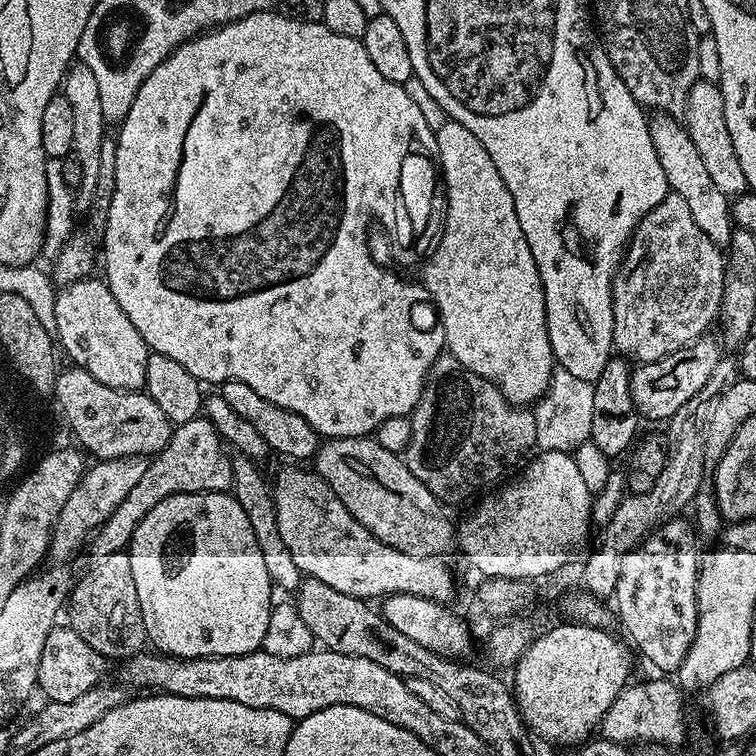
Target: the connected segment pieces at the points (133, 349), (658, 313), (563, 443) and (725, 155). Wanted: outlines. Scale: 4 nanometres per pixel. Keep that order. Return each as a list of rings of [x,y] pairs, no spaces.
[[[100,278],[76,280],[63,285],[56,293],[55,339],[77,368],[86,370],[102,386],[127,392],[139,392],[146,382],[146,362],[150,355],[148,343],[134,330],[134,322],[126,318],[126,310],[118,306],[118,298]]]
[[[669,191],[668,196],[662,198],[662,202],[658,206],[654,206],[654,210],[650,210],[650,214],[646,214],[638,227],[632,231],[632,239],[629,240],[628,246],[624,250],[624,259],[620,261],[620,267],[616,270],[616,277],[612,280],[612,305],[614,306],[613,349],[621,357],[631,358],[633,361],[636,359],[636,362],[649,364],[655,360],[672,356],[678,350],[694,344],[698,337],[705,335],[711,329],[708,328],[711,324],[713,327],[717,323],[722,294],[724,293],[725,267],[725,253],[714,242],[710,242],[710,238],[706,238],[706,234],[702,234],[702,230],[698,227],[698,222],[694,222],[694,214],[690,214],[690,206],[686,206],[685,200],[677,192]]]
[[[556,366],[548,390],[534,405],[536,448],[540,452],[575,453],[576,449],[591,441],[590,425],[594,419],[594,383],[577,378],[570,370]]]
[[[697,79],[696,85],[688,95],[688,106],[682,113],[682,120],[710,174],[710,179],[717,184],[718,190],[722,190],[722,194],[730,198],[745,195],[749,186],[746,174],[742,174],[742,166],[738,166],[738,154],[734,154],[734,141],[730,138],[730,129],[726,127],[726,106],[722,102],[719,83]]]

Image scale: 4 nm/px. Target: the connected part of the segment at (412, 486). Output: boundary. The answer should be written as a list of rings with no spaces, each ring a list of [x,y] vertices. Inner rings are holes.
[[[338,436],[328,438],[321,443],[314,457],[314,471],[342,498],[342,506],[354,514],[370,534],[374,534],[386,546],[394,546],[394,550],[402,550],[402,554],[416,554],[418,556],[443,557],[444,552],[454,548],[454,520],[447,516],[445,505],[425,484],[418,482],[414,474],[404,465],[403,459],[397,453],[378,446],[372,436]]]

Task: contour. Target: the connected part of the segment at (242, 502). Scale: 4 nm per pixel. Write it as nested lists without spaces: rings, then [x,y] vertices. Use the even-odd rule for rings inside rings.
[[[239,454],[231,457],[232,462],[232,487],[231,495],[236,497],[238,506],[246,510],[246,518],[250,518],[250,526],[254,529],[254,538],[262,550],[262,558],[266,558],[266,570],[270,574],[273,585],[277,589],[285,588],[288,594],[295,593],[300,587],[302,573],[290,558],[290,550],[286,550],[286,542],[282,542],[282,534],[278,534],[278,518],[272,502],[272,491],[269,483],[259,472],[257,461],[249,460],[248,457]]]

